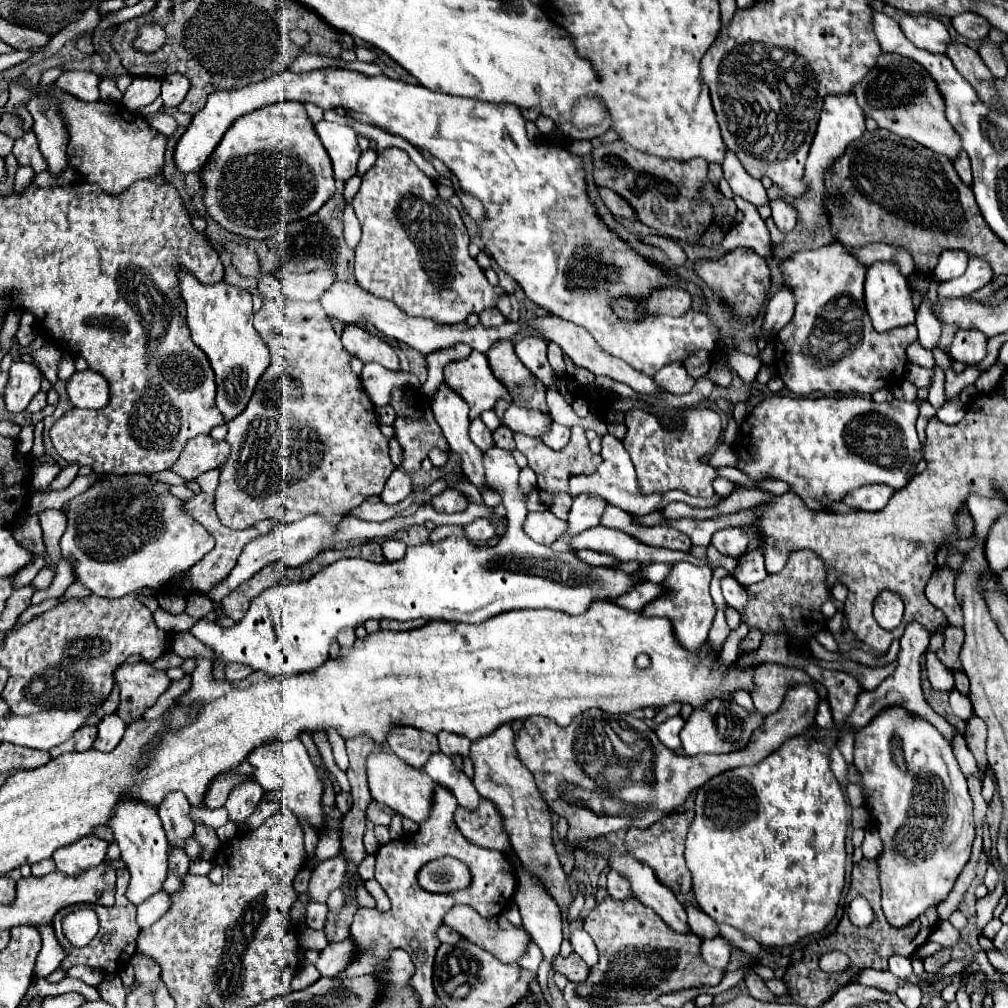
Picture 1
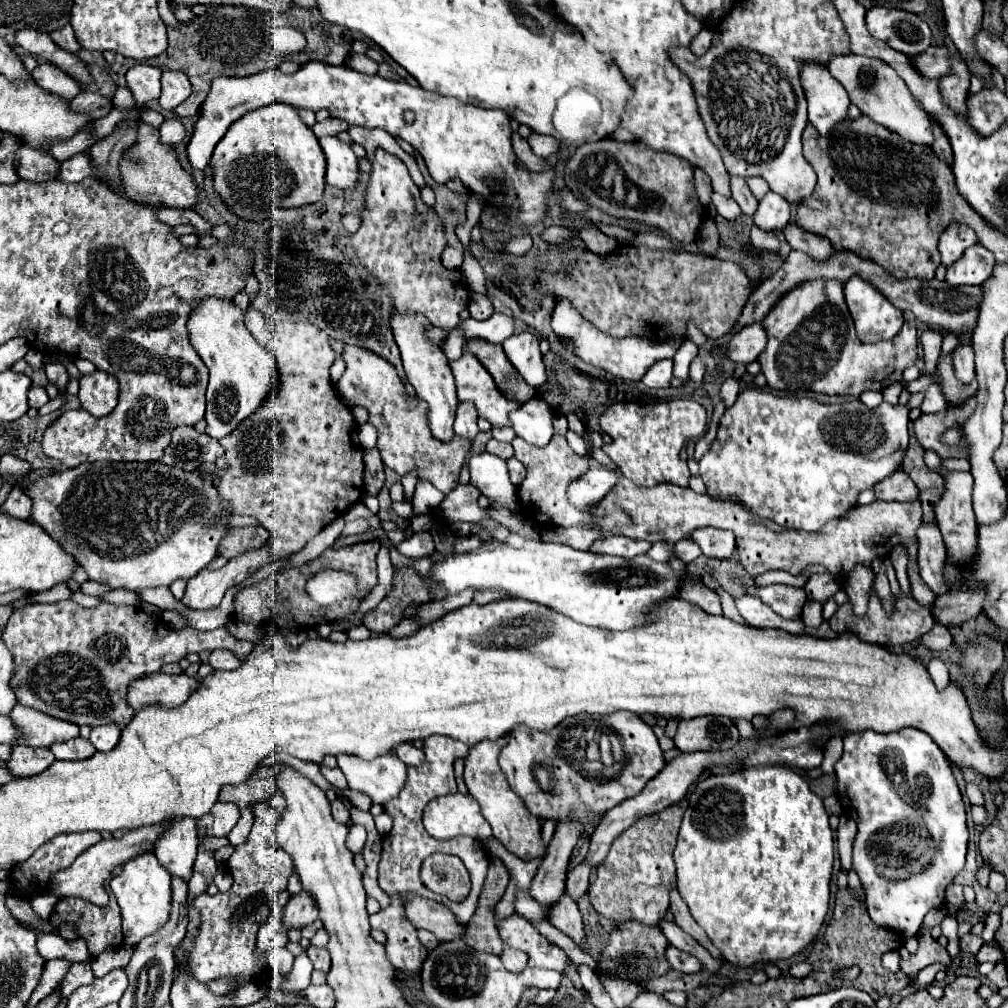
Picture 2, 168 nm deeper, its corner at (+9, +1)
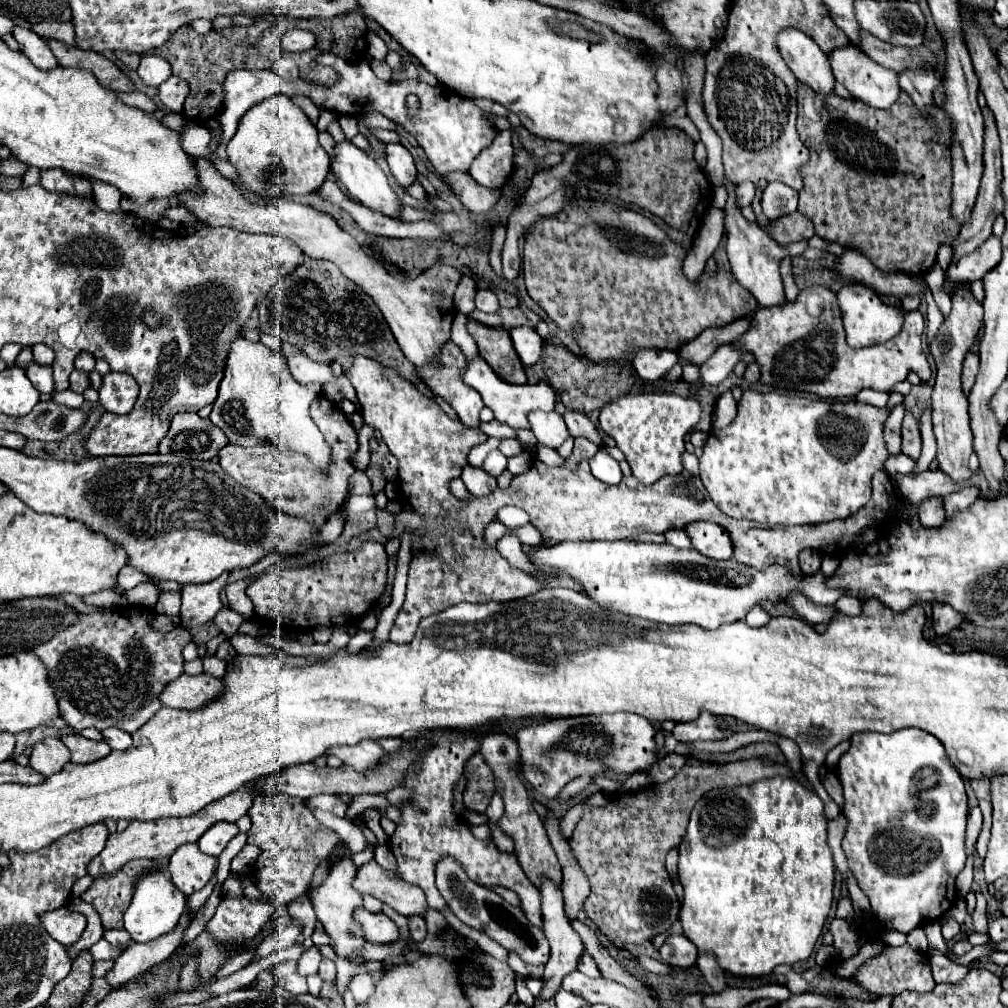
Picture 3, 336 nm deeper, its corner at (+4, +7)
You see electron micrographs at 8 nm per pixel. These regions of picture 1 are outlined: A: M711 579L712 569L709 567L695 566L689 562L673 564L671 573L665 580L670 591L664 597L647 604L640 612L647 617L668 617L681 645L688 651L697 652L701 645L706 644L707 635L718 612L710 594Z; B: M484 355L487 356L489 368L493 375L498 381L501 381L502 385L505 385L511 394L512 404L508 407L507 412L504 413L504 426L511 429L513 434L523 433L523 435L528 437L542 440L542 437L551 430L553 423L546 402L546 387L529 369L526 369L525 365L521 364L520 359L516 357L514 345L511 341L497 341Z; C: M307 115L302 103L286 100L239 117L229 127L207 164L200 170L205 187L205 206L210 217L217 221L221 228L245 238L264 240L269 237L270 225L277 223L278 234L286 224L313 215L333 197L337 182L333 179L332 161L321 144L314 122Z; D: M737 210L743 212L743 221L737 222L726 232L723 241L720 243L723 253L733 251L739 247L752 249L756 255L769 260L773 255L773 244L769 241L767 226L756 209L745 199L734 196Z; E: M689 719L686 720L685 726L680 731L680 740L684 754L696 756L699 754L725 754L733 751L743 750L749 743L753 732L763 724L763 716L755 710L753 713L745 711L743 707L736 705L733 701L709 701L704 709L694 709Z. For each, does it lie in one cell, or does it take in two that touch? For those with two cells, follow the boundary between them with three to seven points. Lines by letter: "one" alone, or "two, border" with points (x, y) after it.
A: one
B: two, border (512, 404), (530, 408), (547, 412)
C: one
D: one
E: one

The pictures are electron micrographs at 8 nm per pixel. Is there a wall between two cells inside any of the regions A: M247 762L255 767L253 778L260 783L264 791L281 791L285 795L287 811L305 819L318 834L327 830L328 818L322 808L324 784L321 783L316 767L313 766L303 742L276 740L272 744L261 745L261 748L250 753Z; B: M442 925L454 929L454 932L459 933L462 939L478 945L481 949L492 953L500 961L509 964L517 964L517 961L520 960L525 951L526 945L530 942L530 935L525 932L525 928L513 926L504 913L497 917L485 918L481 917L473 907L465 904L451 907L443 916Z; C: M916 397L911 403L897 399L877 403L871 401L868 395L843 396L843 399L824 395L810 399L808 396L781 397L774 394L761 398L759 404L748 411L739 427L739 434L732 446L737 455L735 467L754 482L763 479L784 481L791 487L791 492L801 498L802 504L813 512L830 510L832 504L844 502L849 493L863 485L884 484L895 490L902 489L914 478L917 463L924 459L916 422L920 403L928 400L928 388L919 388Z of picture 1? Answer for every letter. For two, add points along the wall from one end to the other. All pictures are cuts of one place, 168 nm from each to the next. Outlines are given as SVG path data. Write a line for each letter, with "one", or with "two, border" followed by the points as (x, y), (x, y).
A: one
B: one
C: one

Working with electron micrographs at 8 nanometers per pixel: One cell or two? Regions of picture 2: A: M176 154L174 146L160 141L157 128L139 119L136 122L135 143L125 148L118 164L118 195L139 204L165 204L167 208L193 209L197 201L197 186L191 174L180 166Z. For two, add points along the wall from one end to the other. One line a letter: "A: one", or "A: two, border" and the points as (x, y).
A: one

